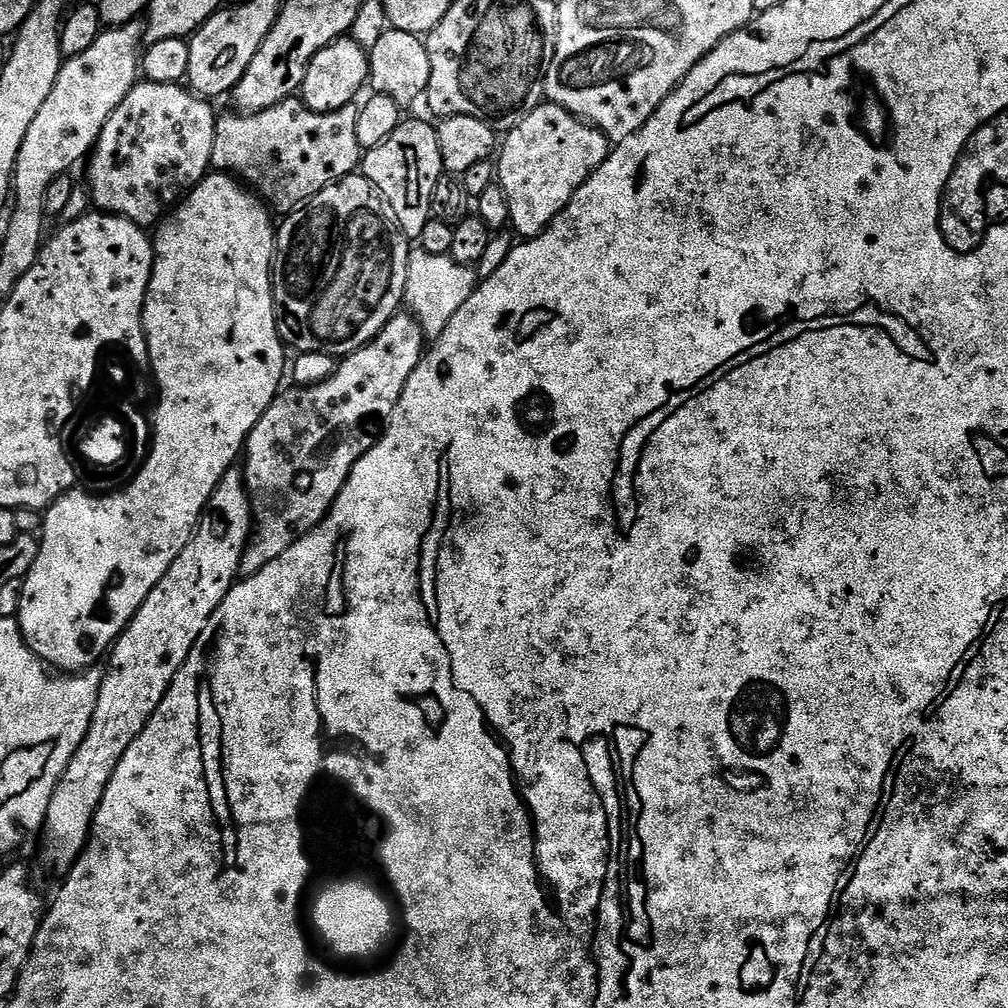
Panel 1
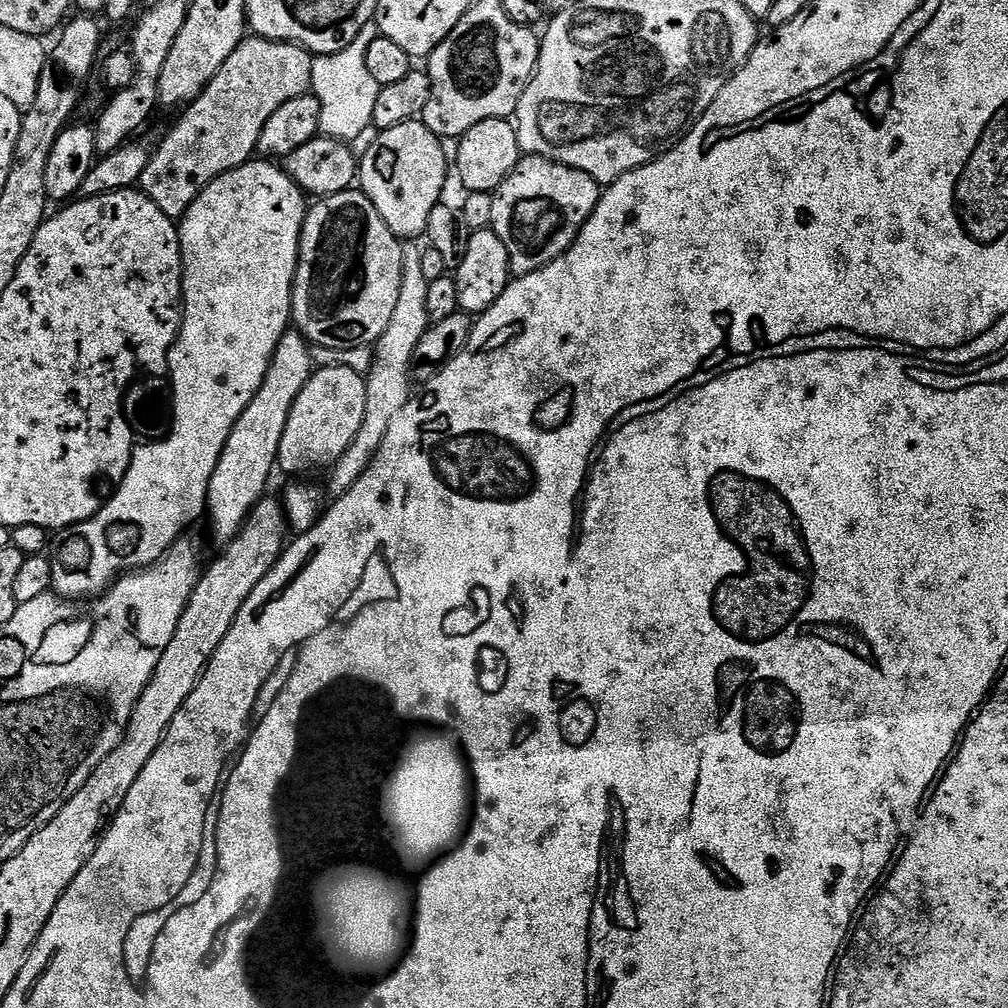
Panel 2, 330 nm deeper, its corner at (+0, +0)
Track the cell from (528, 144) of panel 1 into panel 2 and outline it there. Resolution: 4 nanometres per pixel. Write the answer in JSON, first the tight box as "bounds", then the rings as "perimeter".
{"bounds":[490,155,601,276],"perimeter":[[[525,155],[521,158],[514,171],[497,186],[492,197],[494,214],[490,227],[498,234],[498,238],[502,238],[506,254],[510,254],[512,276],[525,276],[534,270],[542,270],[547,264],[557,260],[575,242],[577,234],[590,218],[596,203],[600,201],[601,191],[601,185],[582,170],[574,170],[541,156]]]}

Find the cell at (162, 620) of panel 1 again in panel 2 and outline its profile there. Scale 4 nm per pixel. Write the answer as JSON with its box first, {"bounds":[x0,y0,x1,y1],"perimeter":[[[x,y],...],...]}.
{"bounds":[206,332,314,542],"perimeter":[[[285,332],[274,350],[266,378],[262,378],[262,386],[254,394],[254,402],[242,410],[242,418],[238,418],[222,450],[222,458],[210,478],[206,516],[212,519],[213,534],[223,542],[231,542],[240,533],[254,506],[265,499],[272,468],[274,472],[280,458],[282,430],[286,430],[290,406],[294,406],[294,398],[302,394],[302,386],[306,386],[314,371],[311,351],[309,341],[299,332]]]}

